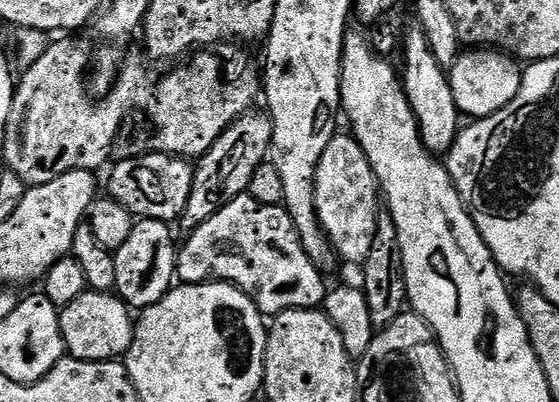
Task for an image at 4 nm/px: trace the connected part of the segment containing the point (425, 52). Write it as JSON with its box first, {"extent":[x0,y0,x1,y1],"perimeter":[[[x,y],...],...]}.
{"extent":[401,24,461,155],"perimeter":[[[411,24],[407,34],[405,30],[402,35],[402,54],[401,81],[409,104],[413,108],[413,116],[419,125],[421,140],[432,154],[446,155],[461,129],[461,115],[457,108],[457,100],[453,100],[453,88],[448,71],[441,64],[437,64],[437,56],[433,56],[433,48],[429,48],[429,40],[425,38],[425,32],[418,24]]]}

